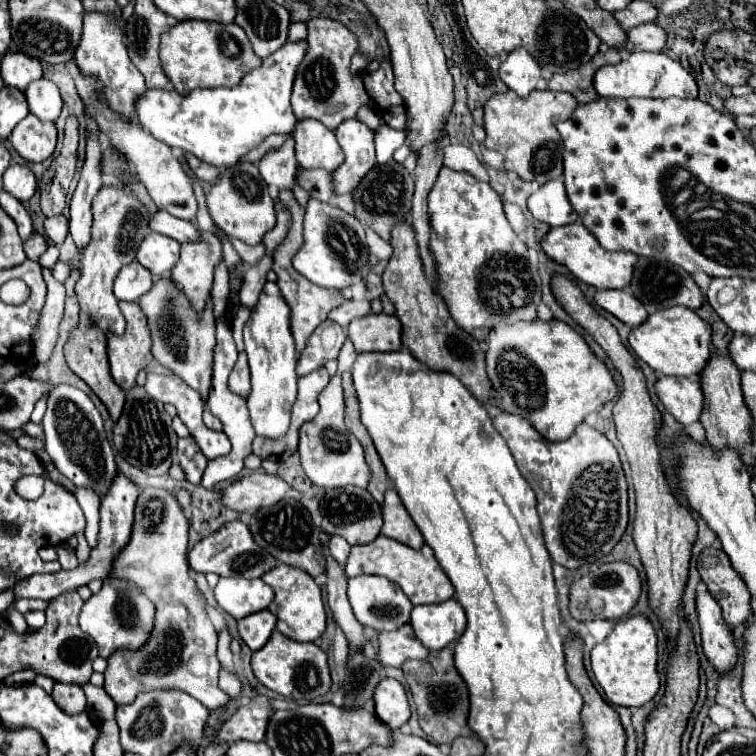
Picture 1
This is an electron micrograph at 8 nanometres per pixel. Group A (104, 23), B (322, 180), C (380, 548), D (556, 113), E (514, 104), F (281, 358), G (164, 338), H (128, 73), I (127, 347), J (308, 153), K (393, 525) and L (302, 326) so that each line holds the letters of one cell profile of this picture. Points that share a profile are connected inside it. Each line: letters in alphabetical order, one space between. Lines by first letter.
A H
B
C
D E
F
G
I
J
K
L

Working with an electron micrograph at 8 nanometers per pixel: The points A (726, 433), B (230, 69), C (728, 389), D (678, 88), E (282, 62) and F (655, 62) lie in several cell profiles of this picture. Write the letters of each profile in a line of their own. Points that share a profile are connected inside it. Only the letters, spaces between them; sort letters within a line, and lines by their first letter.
A C
B
D F
E

